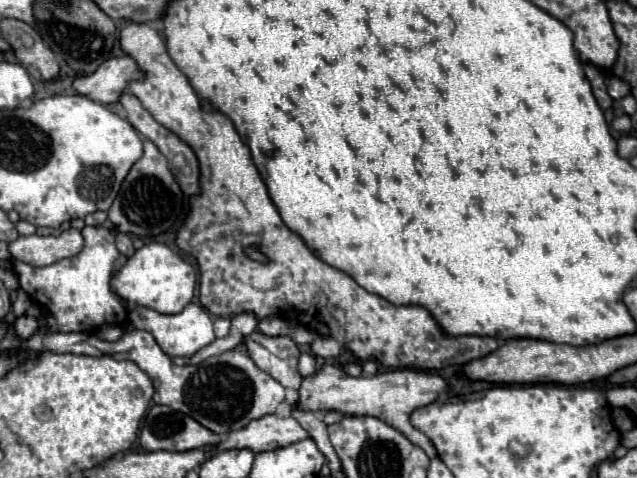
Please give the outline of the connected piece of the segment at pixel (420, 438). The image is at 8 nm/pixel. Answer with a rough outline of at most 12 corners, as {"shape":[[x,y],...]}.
{"shape":[[326,364],[306,376],[296,410],[364,414],[436,448],[408,416],[446,382],[408,368],[352,378]]}

